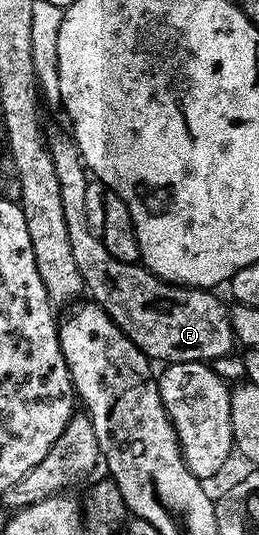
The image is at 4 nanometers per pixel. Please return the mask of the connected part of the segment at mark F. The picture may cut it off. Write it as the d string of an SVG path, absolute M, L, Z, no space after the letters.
M69 133L49 135L49 148L52 162L56 166L57 179L60 180L61 203L64 204L65 223L68 226L69 243L72 244L73 259L82 277L82 285L89 297L105 310L114 323L140 347L147 358L159 363L172 362L205 362L213 363L213 358L222 358L230 349L235 349L234 333L230 323L230 312L227 303L217 298L217 293L210 290L195 290L188 286L175 286L155 276L151 270L138 262L116 260L108 248L104 248L101 237L92 235L88 229L85 214L84 192L88 192L88 171L78 152L78 145Z

